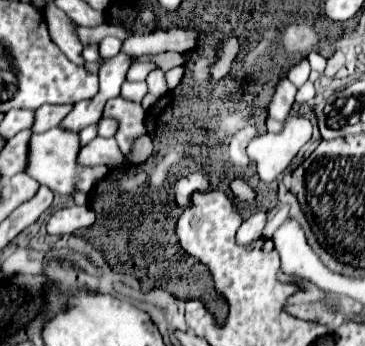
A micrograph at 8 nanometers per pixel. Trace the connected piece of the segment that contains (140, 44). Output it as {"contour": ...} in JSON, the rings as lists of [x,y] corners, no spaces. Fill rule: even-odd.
{"contour":[[[172,27],[168,31],[156,29],[144,35],[132,35],[124,41],[122,51],[130,55],[158,53],[158,51],[190,51],[198,43],[198,29]]]}

